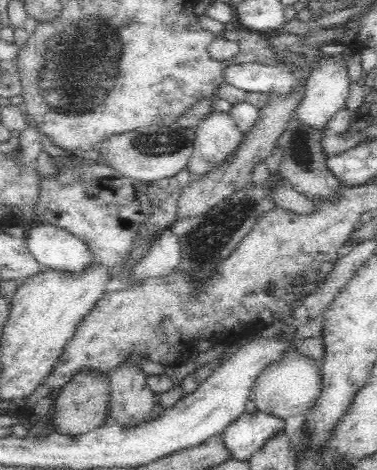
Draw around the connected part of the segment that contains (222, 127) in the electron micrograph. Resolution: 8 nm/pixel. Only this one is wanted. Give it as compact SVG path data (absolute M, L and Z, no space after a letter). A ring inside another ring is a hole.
M211 111L199 122L197 127L194 127L194 130L197 138L193 142L193 154L191 154L191 159L186 167L191 178L199 178L217 170L217 166L221 166L227 158L231 158L231 154L235 154L235 150L243 138L230 113L219 111Z

